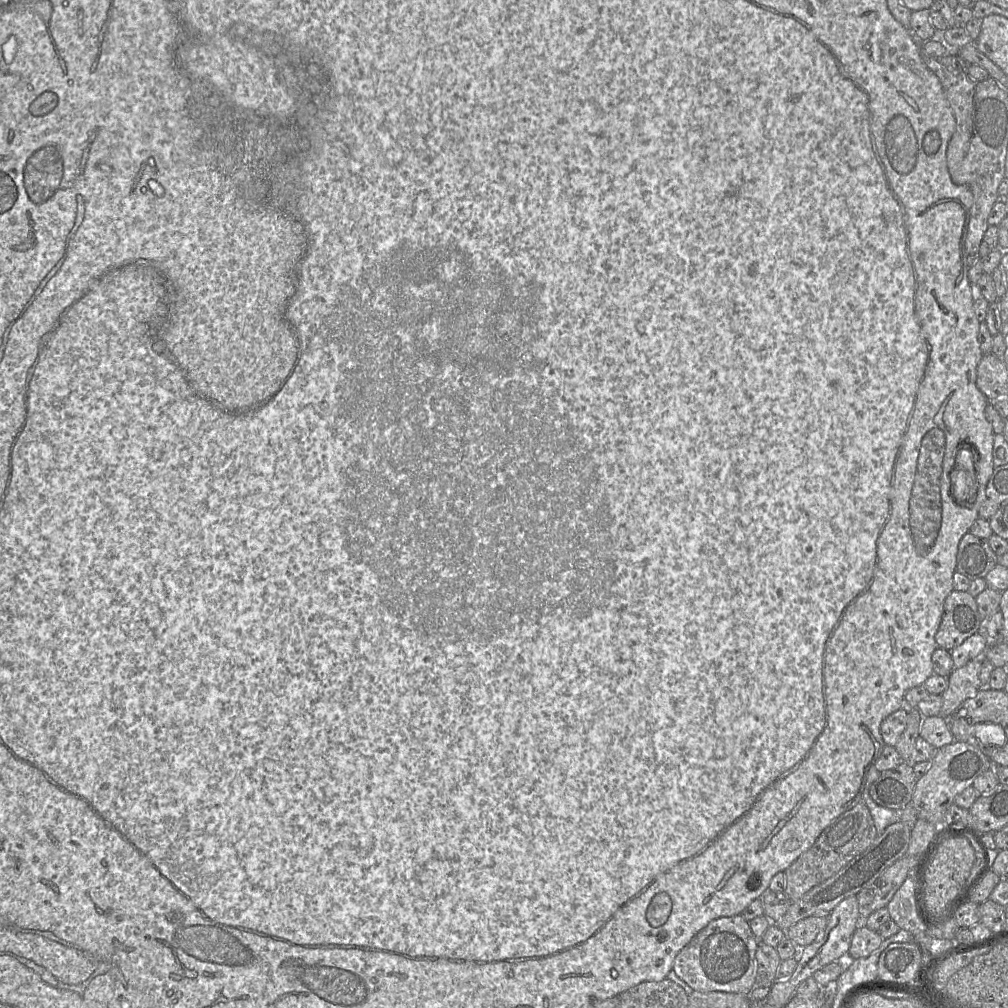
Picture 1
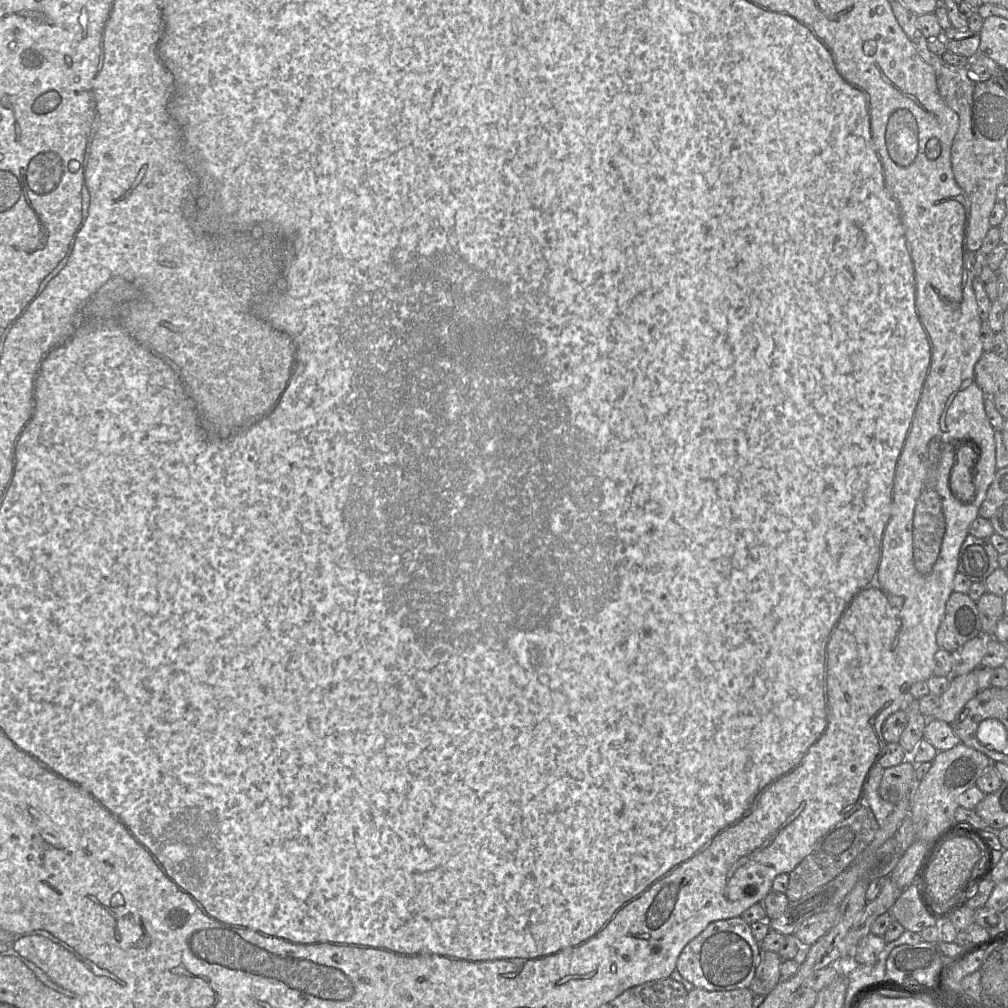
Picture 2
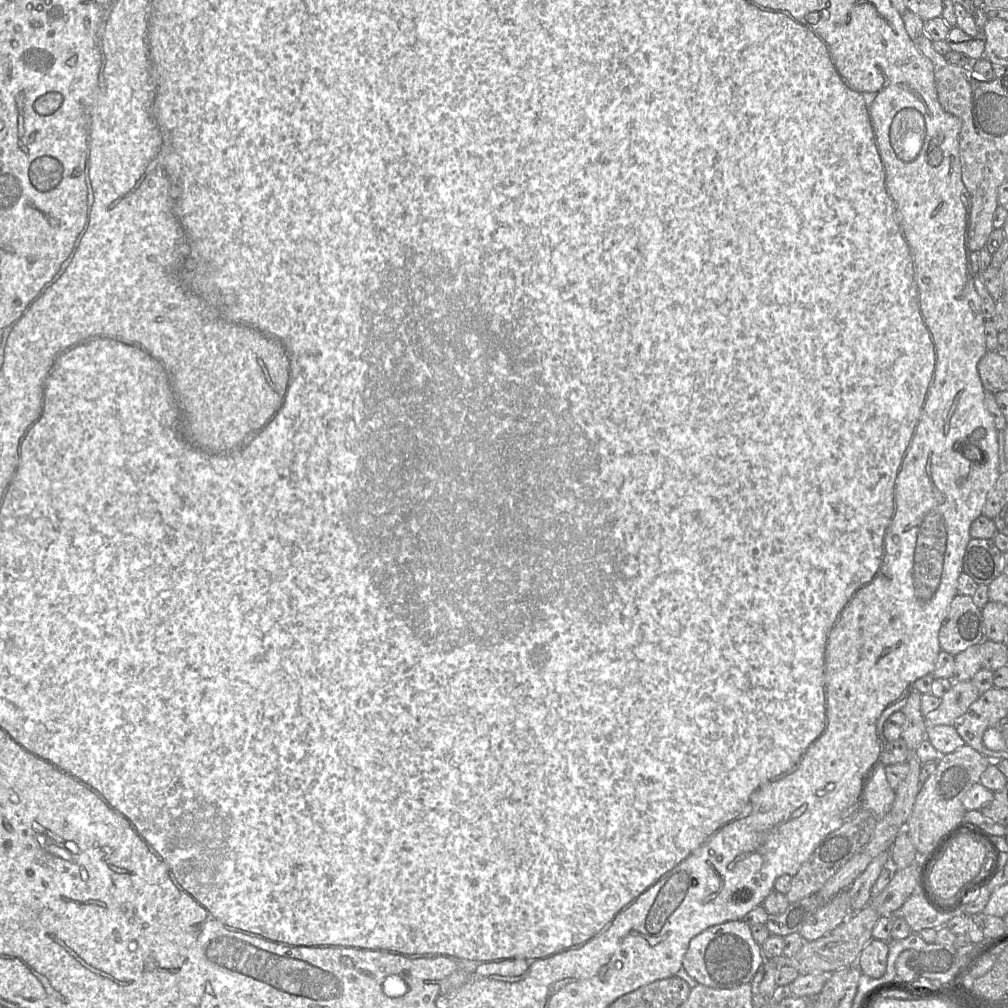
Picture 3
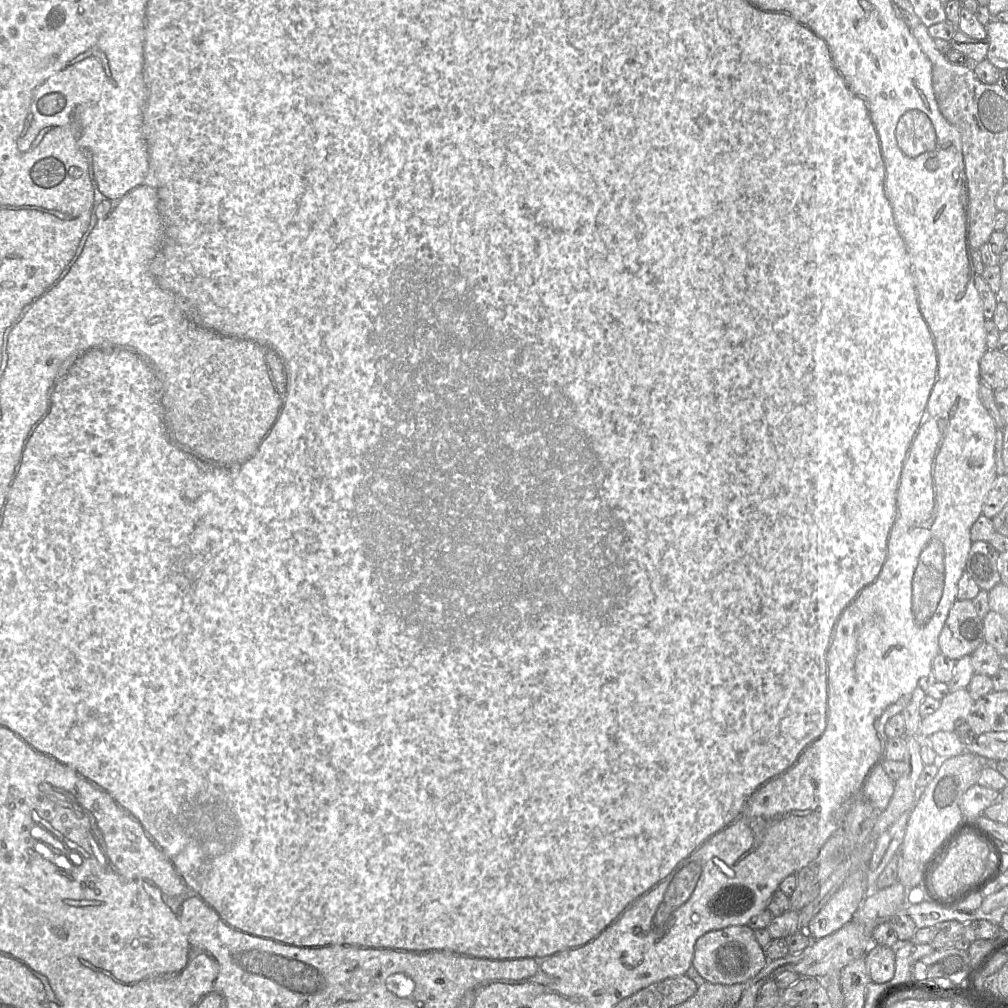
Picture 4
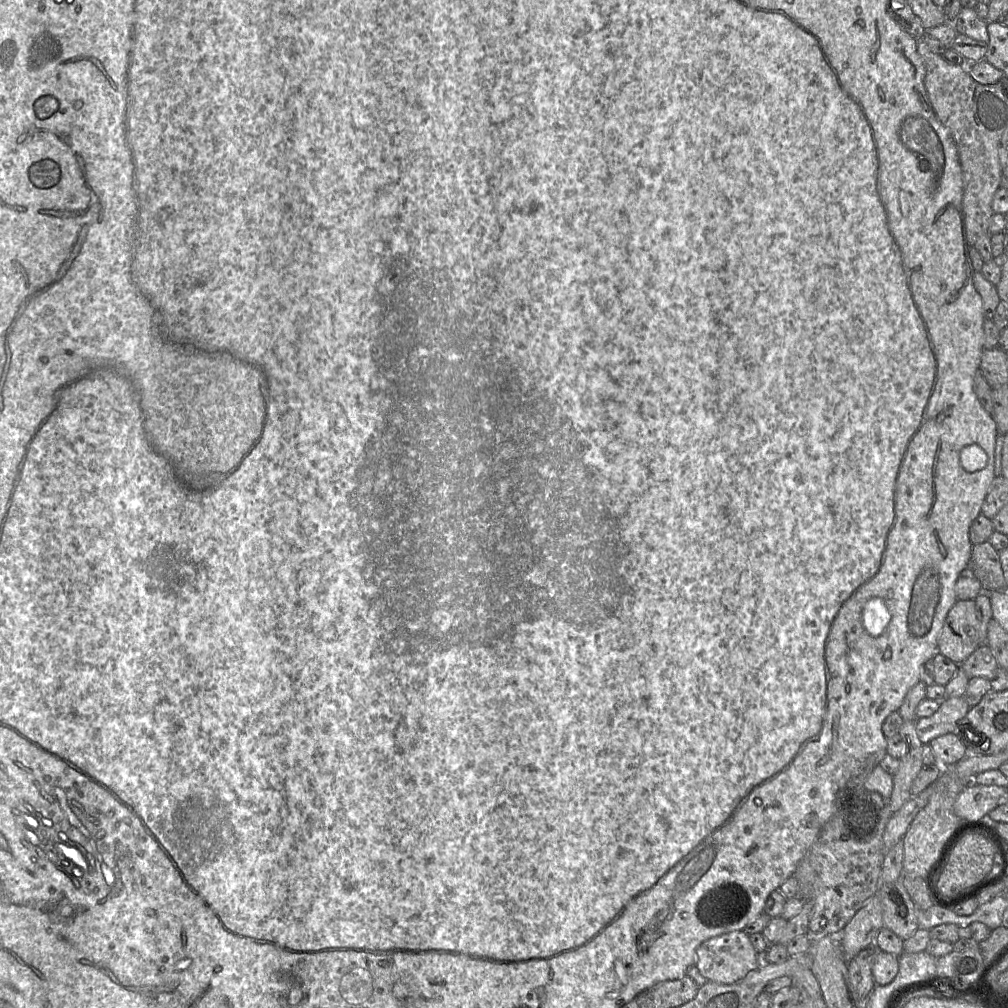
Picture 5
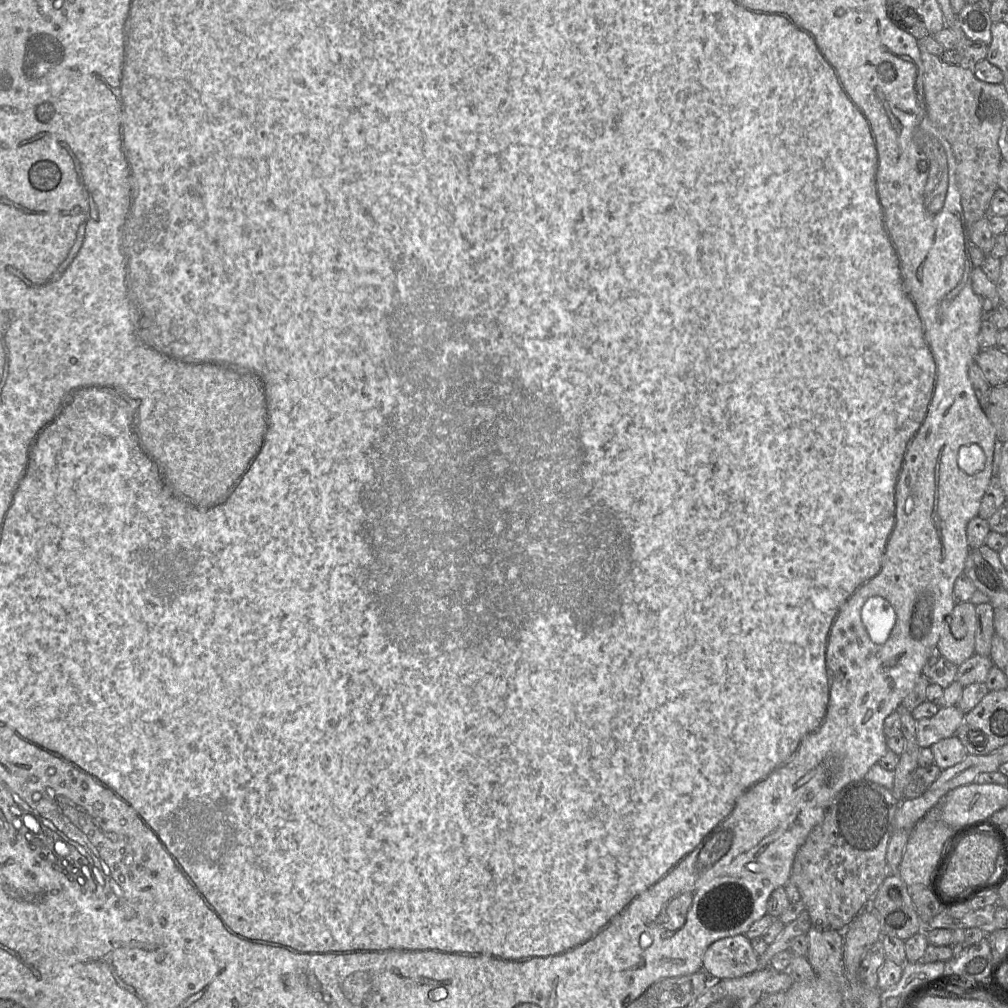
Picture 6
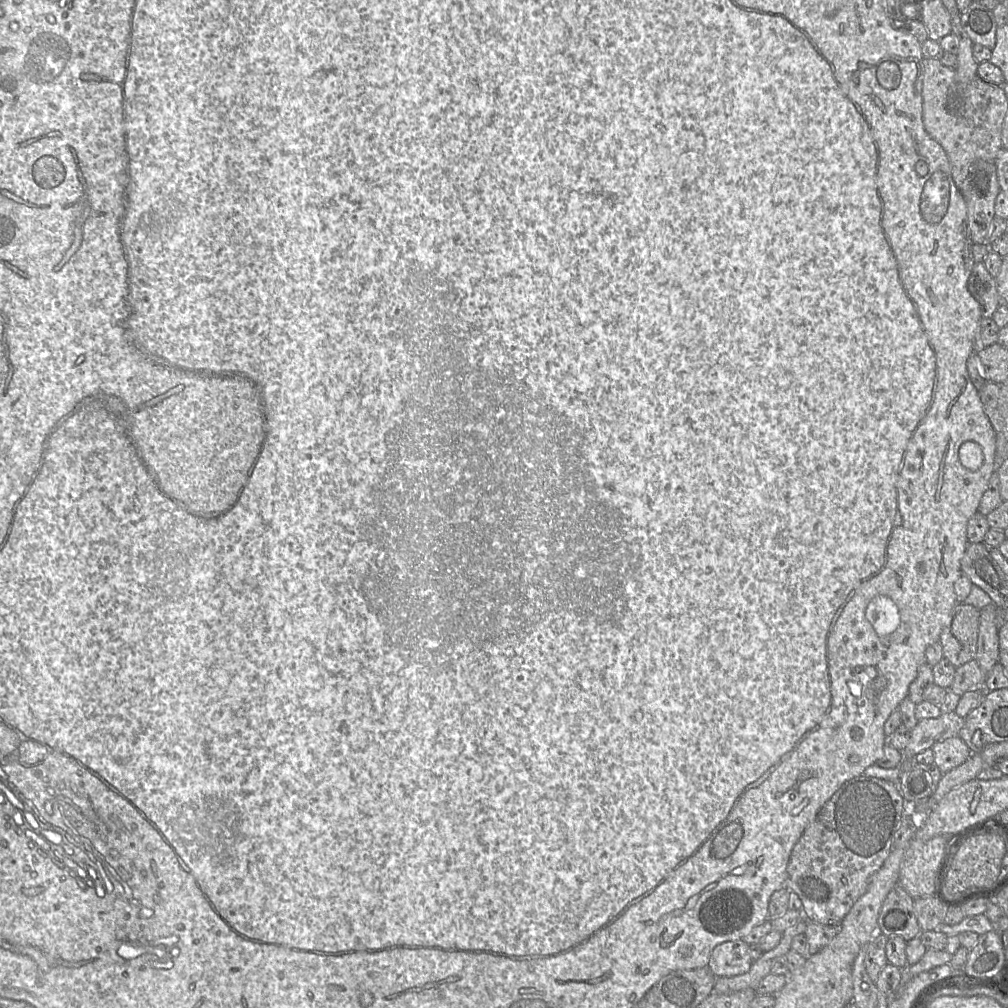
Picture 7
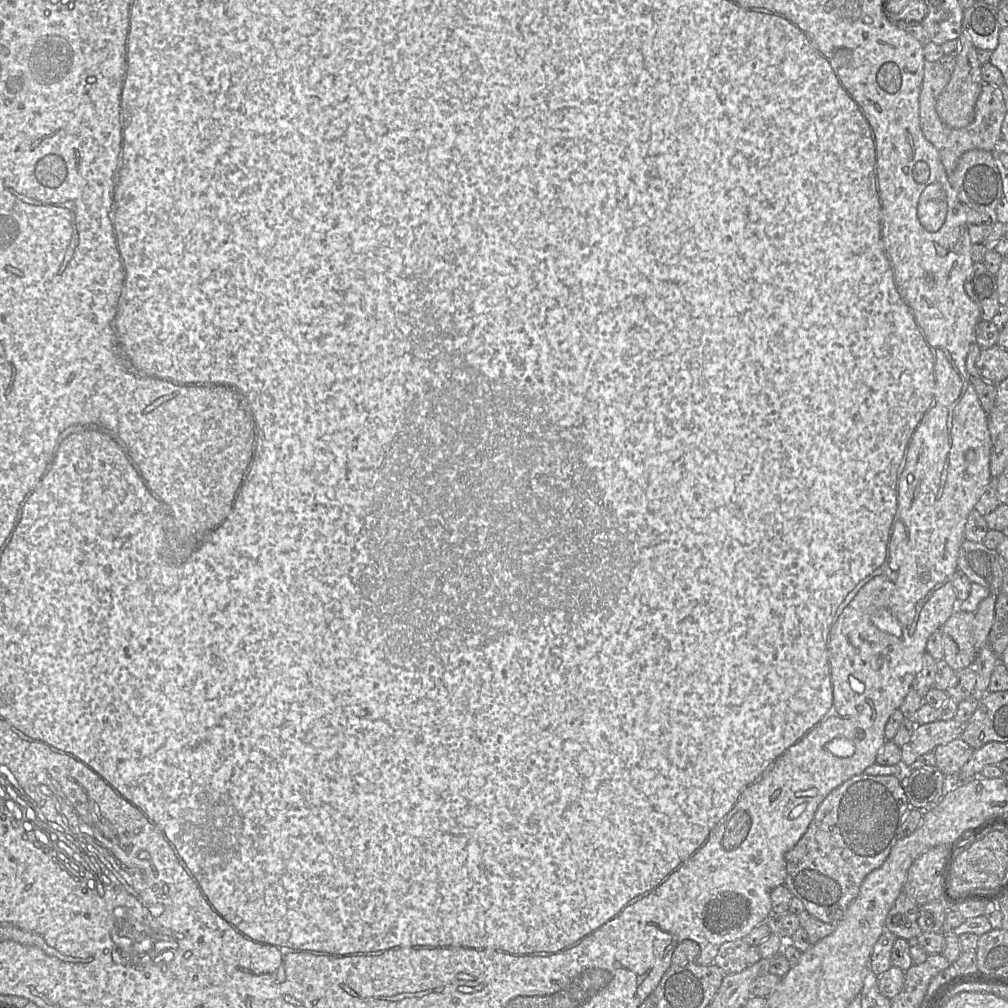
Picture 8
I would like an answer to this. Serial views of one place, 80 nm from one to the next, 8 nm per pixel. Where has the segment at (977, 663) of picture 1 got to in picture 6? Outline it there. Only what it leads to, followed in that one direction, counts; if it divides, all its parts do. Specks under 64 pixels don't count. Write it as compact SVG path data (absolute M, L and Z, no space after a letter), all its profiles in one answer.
M957 706L940 707L931 718L923 718L916 722L917 742L920 748L952 737L964 720L964 713Z

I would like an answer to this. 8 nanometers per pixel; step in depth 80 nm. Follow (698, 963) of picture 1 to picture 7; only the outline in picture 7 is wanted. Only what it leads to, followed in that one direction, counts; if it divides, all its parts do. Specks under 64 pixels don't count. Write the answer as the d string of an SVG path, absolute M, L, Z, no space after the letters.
M742 939L717 945L709 958L708 968L715 977L734 977L745 974L751 968L749 945Z

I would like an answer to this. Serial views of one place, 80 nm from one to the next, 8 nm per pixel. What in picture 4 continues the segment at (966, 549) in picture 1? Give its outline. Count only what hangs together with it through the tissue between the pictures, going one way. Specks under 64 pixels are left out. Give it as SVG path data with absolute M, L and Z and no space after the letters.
M988 541L972 542L965 572L980 589L990 591L1001 582L999 573L1000 553Z

